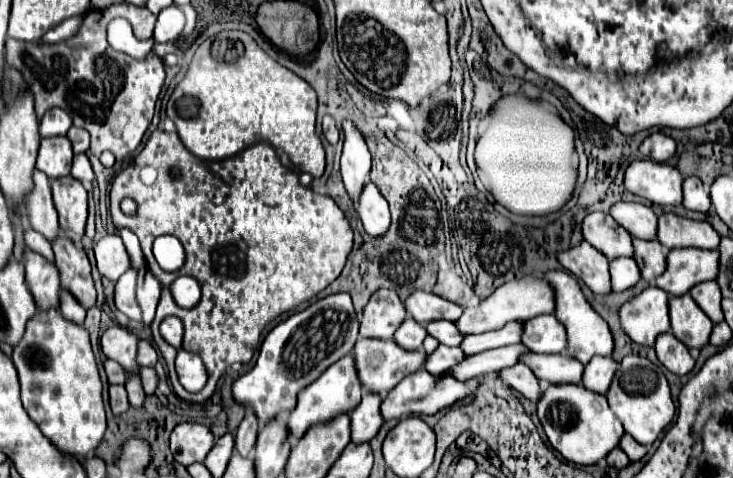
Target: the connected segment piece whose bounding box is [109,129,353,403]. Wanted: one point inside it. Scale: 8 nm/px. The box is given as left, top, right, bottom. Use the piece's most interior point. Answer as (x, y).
(291, 243)

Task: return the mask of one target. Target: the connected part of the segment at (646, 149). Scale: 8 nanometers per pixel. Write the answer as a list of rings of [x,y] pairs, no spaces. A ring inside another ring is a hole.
[[[651,133],[639,147],[639,153],[653,161],[667,161],[675,155],[677,143],[673,137],[663,133]]]

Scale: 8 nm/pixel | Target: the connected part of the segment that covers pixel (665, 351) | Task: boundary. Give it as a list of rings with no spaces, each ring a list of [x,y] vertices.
[[[661,333],[655,341],[655,351],[657,359],[675,375],[687,375],[695,361],[689,355],[689,349],[673,335],[673,333]]]

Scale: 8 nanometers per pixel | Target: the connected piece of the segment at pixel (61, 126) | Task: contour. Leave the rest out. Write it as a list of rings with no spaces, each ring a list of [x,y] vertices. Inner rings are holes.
[[[53,107],[45,113],[41,125],[39,125],[39,133],[41,137],[55,137],[55,135],[67,135],[69,127],[71,127],[71,115],[61,109],[61,107]]]

